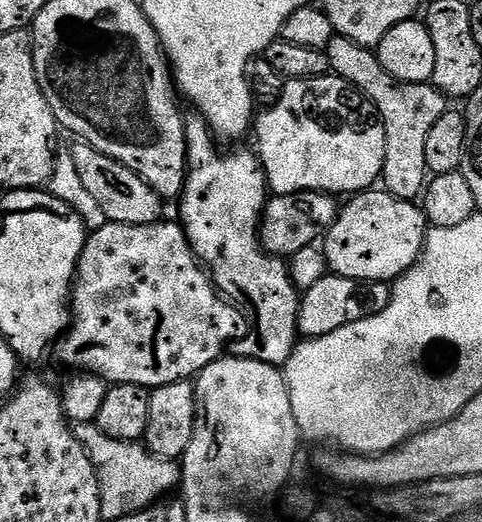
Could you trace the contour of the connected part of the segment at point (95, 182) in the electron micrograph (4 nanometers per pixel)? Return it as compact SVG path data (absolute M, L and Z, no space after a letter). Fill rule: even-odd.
M78 142L75 145L68 153L76 164L76 173L80 174L81 185L89 191L93 200L97 201L109 223L144 226L159 223L163 219L163 197L159 196L156 190L152 190L152 186L148 186L148 182L144 182L140 174L128 170L128 166L116 162L91 144Z

